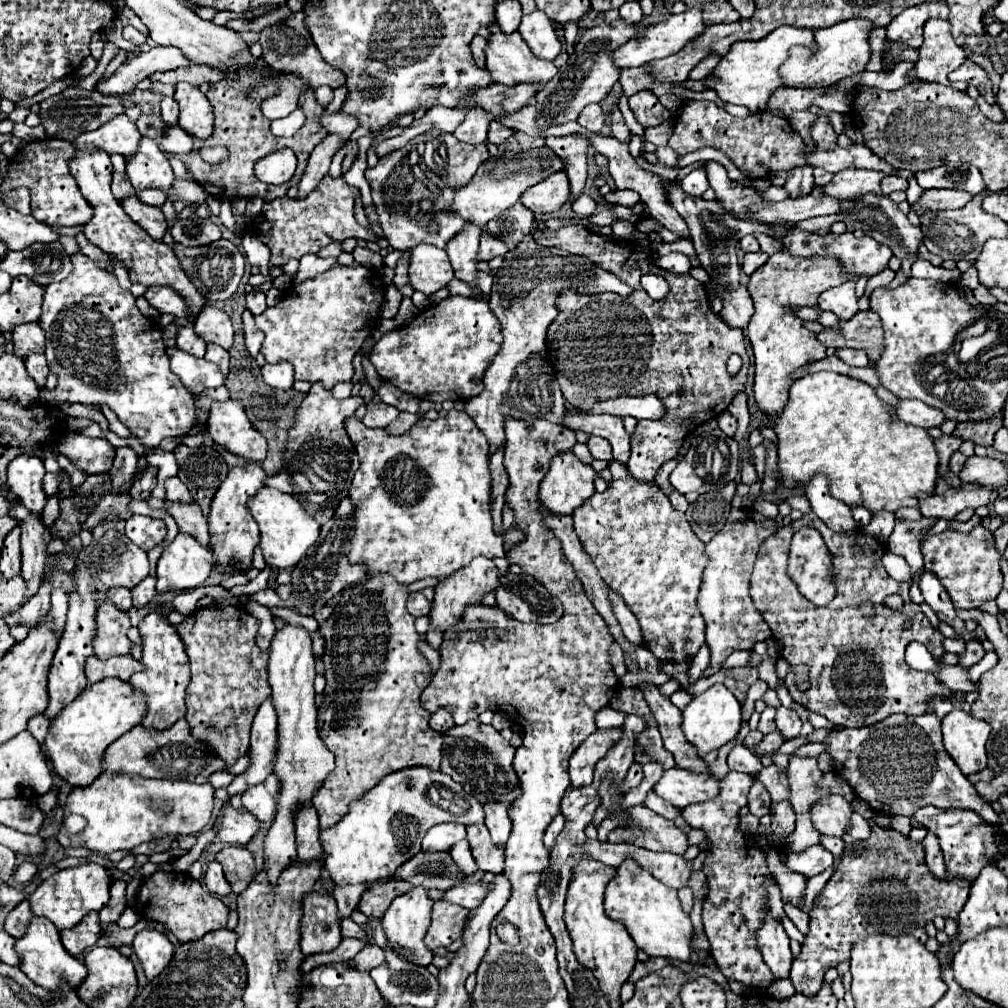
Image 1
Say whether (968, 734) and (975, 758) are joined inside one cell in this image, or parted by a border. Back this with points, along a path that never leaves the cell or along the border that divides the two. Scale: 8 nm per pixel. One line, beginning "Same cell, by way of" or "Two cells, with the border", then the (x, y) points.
Same cell, by way of (967, 746)

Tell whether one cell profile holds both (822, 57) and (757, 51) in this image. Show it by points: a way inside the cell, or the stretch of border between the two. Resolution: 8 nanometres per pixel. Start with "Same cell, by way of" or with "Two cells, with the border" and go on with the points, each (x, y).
Two cells, with the border (784, 87), (784, 78), (781, 76), (780, 67), (788, 61), (792, 49), (797, 46), (802, 46), (811, 52), (818, 48), (814, 31)

